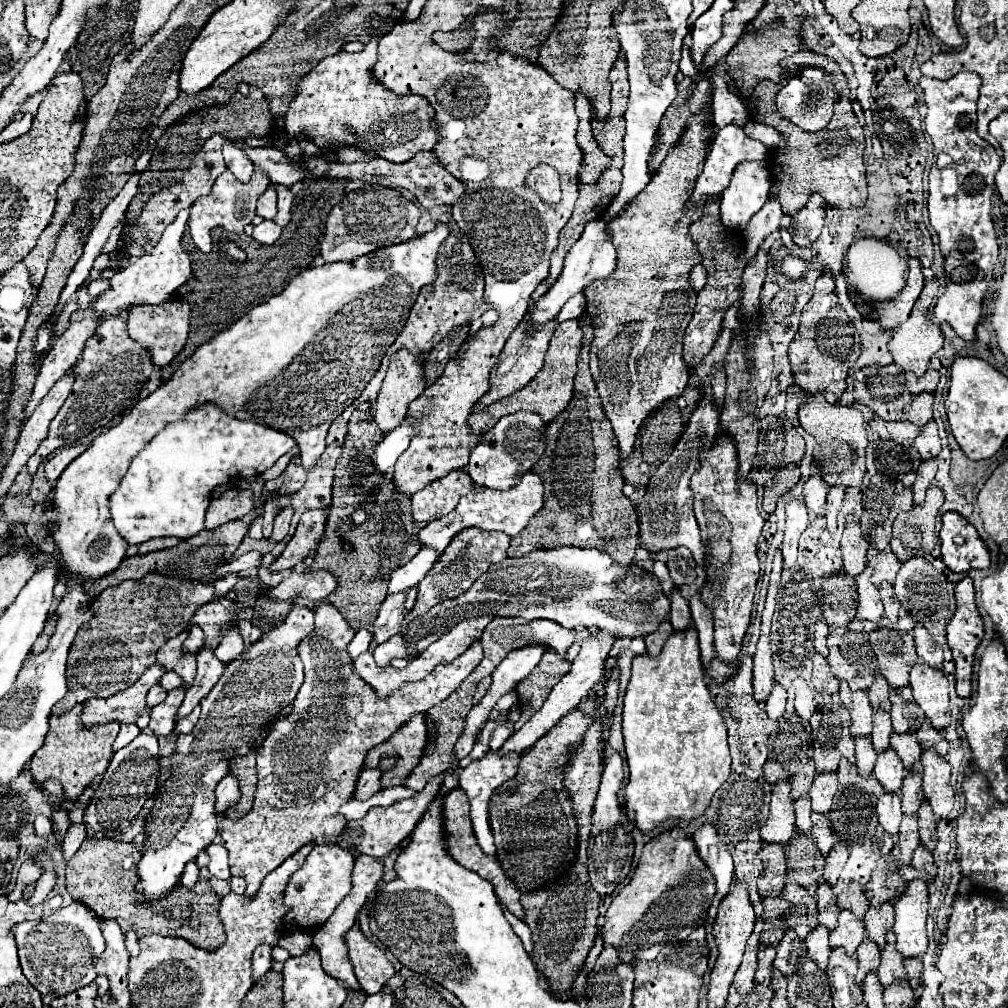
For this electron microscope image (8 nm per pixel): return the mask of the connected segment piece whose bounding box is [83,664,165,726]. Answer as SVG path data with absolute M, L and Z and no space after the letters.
M155 664L149 666L143 676L129 686L123 692L117 692L109 698L93 698L85 702L83 710L83 726L93 726L93 724L103 724L109 720L119 720L119 722L135 722L141 710L145 710L145 696L153 684L159 682L159 676L165 670Z

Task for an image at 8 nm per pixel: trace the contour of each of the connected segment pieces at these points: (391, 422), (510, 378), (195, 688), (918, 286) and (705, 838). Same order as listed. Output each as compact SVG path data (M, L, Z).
M399 350L397 354L391 356L387 376L385 376L385 380L381 384L381 390L379 390L379 396L377 396L377 402L375 402L375 418L373 418L375 424L377 424L377 428L383 434L391 432L405 418L409 404L417 396L423 394L425 380L423 380L423 372L421 372L421 362L423 362L421 356L413 356L407 350Z
M525 318L525 320L519 324L519 328L515 328L513 334L509 336L509 340L507 340L503 352L499 354L499 360L497 360L495 368L491 370L491 376L489 376L489 392L485 392L485 394L477 400L477 404L473 404L471 412L483 410L485 406L489 406L489 404L493 404L493 402L497 402L497 400L501 400L501 398L507 398L509 394L521 390L521 388L523 388L531 378L535 378L535 374L541 370L541 366L543 366L543 356L545 356L545 352L547 352L547 342L549 342L549 338L551 338L551 334L553 334L557 322L555 322L555 320L547 322L547 326L543 326L543 330L539 330L539 334L523 334L523 326L525 326L525 324L527 324L527 318Z
M203 650L197 654L197 676L195 676L191 688L187 688L185 700L175 714L177 720L185 718L193 712L193 708L201 702L201 698L205 698L205 694L211 692L211 688L219 682L223 670L225 670L225 666L217 658L213 658L213 652Z
M909 258L909 278L907 278L907 286L897 294L897 298L889 300L889 302L879 302L877 314L879 314L879 322L885 330L899 326L901 322L905 322L911 314L913 304L917 302L919 294L923 290L923 274L921 274L921 262L917 258Z
M713 824L701 826L693 834L693 842L699 858L705 862L705 866L715 878L719 898L725 898L733 884L733 860L727 850L727 844L717 838L717 830L713 828Z

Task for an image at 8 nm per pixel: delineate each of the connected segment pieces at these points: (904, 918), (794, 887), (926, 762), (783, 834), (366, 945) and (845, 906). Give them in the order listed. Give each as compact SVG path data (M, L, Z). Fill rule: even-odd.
M913 880L895 904L895 926L897 952L903 958L919 958L927 950L927 884L925 880Z
M787 880L785 888L781 890L781 898L790 904L785 915L780 918L783 930L795 930L803 940L818 924L816 899L791 880Z
M925 750L923 764L923 794L937 818L945 818L953 810L953 788L949 782L951 766L933 750Z
M779 782L771 792L771 814L761 828L761 840L767 844L787 844L793 836L795 808L789 790L791 786L787 782Z
M355 924L353 930L349 930L345 942L361 990L365 994L377 994L395 976L395 970L391 968L389 960L371 940L363 936L359 924Z
M853 884L853 886L849 886L845 892L841 892L841 894L837 896L837 908L839 908L839 910L849 910L849 912L853 912L857 918L863 918L863 914L865 914L867 908L869 908L869 900L865 898L863 890L861 890L857 884Z

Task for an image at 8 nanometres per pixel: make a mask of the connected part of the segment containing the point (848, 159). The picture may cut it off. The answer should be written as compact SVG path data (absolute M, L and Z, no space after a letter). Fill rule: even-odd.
M811 50L795 52L793 56L781 60L781 66L787 70L787 78L777 84L771 80L761 80L761 84L757 88L753 88L753 98L749 96L749 100L747 100L747 110L751 112L751 116L761 124L773 126L777 132L781 132L781 136L787 142L783 148L769 150L767 166L773 176L769 198L779 200L779 204L787 216L795 216L797 212L801 212L813 194L823 196L823 200L829 206L835 206L839 210L863 208L865 200L867 200L867 180L865 180L865 164L863 164L865 134L863 134L863 126L857 122L857 118L851 110L849 86L847 86L845 74L839 70L839 66L833 58L811 52ZM801 64L819 64L821 68L825 68L833 76L833 84L839 94L839 98L835 100L833 118L819 134L807 134L799 128L779 128L781 120L777 114L777 106L775 106L775 94L787 82L787 78L791 78L793 74L799 74ZM777 166L781 168L779 174L773 170Z

